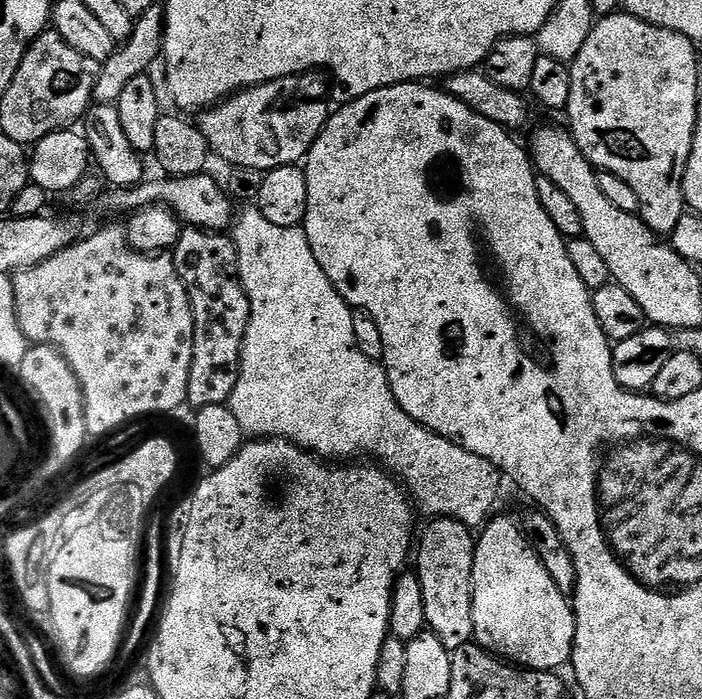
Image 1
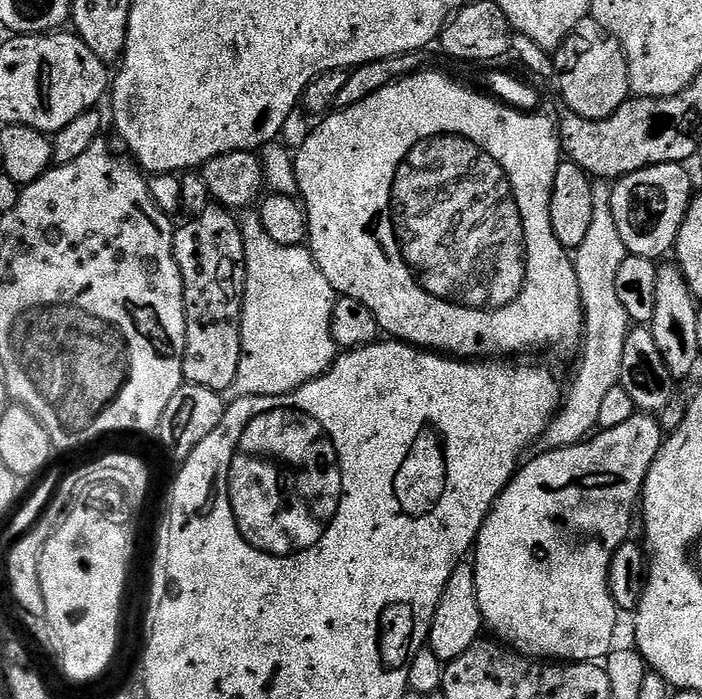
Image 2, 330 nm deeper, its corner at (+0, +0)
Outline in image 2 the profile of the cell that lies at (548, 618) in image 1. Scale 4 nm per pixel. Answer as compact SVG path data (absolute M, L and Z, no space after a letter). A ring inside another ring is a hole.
M637 414L626 418L626 422L622 422L622 426L614 426L613 428L605 428L597 431L591 438L570 446L569 448L555 448L553 452L540 452L536 454L536 457L532 461L525 463L523 467L517 471L516 475L512 477L512 481L508 483L502 490L502 494L494 502L494 506L490 510L490 514L486 518L486 522L482 522L482 530L478 534L476 539L476 547L474 549L474 567L476 569L476 585L478 586L478 606L480 607L480 613L484 619L487 631L492 631L491 635L495 637L499 643L509 647L513 652L519 652L520 655L529 657L534 660L541 662L571 662L573 664L587 664L589 662L600 662L603 661L604 657L612 651L614 647L614 641L612 639L616 636L616 616L618 616L618 609L615 604L615 598L612 597L611 590L608 587L608 577L612 566L613 556L616 552L616 548L622 546L625 541L629 539L630 534L628 531L632 528L632 511L637 511L638 501L641 499L644 483L646 482L646 474L650 470L650 466L654 462L654 458L660 452L660 445L664 443L666 439L666 433L660 429L660 424L657 417L652 414Z

